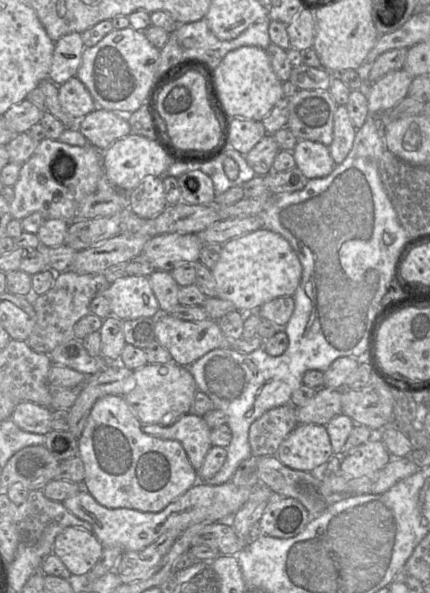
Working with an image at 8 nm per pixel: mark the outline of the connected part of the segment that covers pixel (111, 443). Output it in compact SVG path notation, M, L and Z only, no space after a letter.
M104 396L91 409L79 438L79 457L85 469L83 488L104 507L160 512L198 482L197 471L192 467L182 444L177 440L148 435L143 432L142 426L123 396Z

